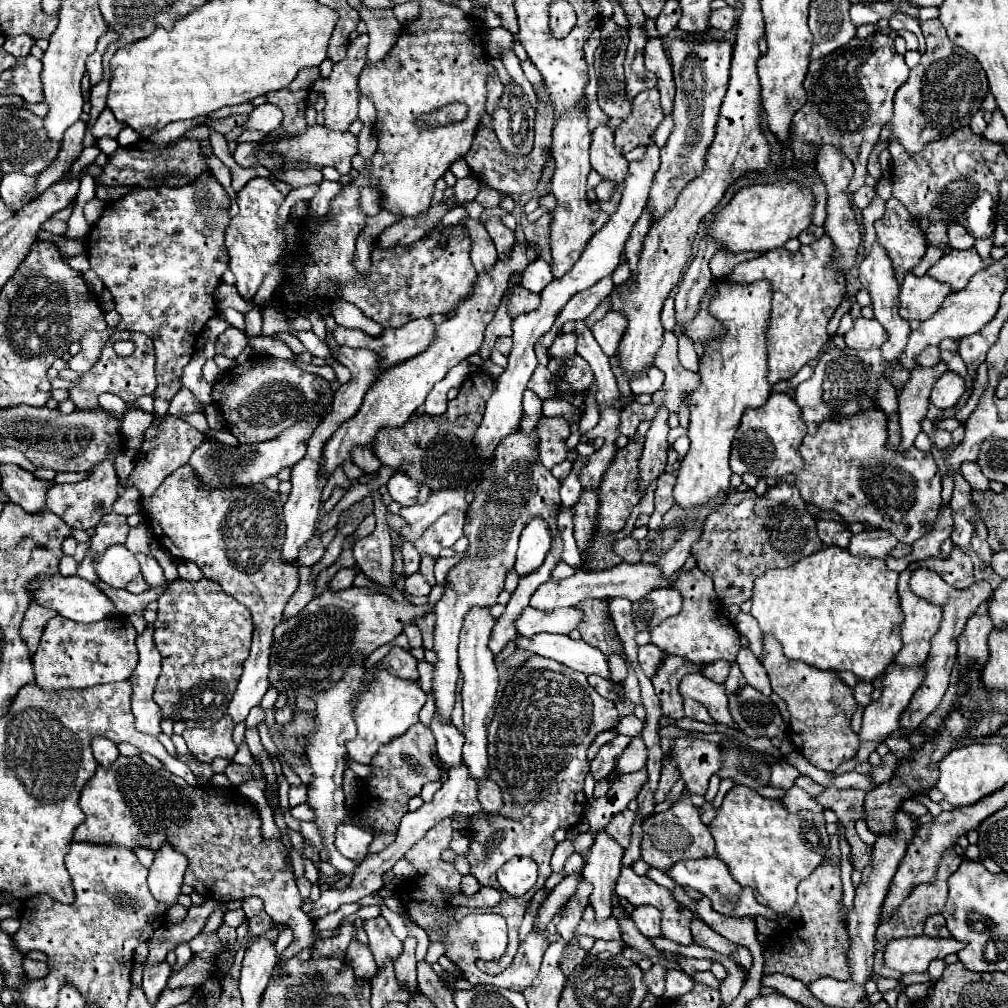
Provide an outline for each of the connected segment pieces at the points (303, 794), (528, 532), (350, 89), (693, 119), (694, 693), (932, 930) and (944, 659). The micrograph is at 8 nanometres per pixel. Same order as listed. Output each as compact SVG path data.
M301 785L301 787L291 787L291 791L289 791L289 805L291 805L291 807L303 803L305 799L307 799L307 787L305 787L305 785Z
M533 519L521 533L517 561L515 561L515 573L519 577L525 577L531 571L539 569L545 561L549 547L551 547L549 529L545 527L545 523L541 519Z
M359 35L357 39L353 39L347 47L347 57L341 63L333 65L331 77L313 83L313 91L319 91L325 95L327 105L323 109L323 115L325 115L325 127L329 127L331 131L347 131L349 125L357 119L357 103L359 103L357 79L361 69L367 65L367 43L369 43L367 35Z
M673 39L669 41L673 75L675 75L675 107L673 107L673 131L661 147L661 167L655 175L655 181L649 191L647 211L651 213L651 223L661 219L669 207L673 207L677 195L685 187L685 183L693 181L703 171L705 151L709 143L713 143L715 125L719 107L723 103L727 83L729 83L729 65L733 45L729 41L689 41L689 39Z
M691 673L685 675L681 685L679 685L679 695L683 699L695 699L703 703L709 711L709 715L727 727L733 727L739 731L739 727L733 723L733 717L729 715L727 707L727 693L725 687L719 683L713 683L711 679L705 679L701 673Z
M931 915L925 923L925 931L931 937L949 937L949 931L945 927L945 917L943 915Z
M915 569L911 575L911 591L935 605L939 605L943 609L943 619L941 619L941 627L937 631L937 635L931 639L931 651L929 651L929 659L927 659L927 675L923 685L919 687L919 691L913 695L911 703L909 703L909 711L905 711L905 715L901 715L901 731L905 735L911 735L923 721L925 717L935 711L935 707L939 705L939 701L943 699L947 685L949 685L949 673L953 669L955 663L955 655L957 655L957 637L963 633L967 619L973 615L973 611L989 597L991 587L987 581L979 581L973 583L969 589L957 591L951 585L947 585L935 571L931 569Z

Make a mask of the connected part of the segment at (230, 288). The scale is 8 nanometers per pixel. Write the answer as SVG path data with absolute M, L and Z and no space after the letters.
M221 283L221 285L217 287L217 291L215 291L215 303L217 303L219 311L223 311L223 309L227 309L227 307L233 307L233 309L237 309L237 311L241 311L241 313L247 313L247 311L253 307L251 303L247 303L247 301L239 295L239 291L237 291L235 285L227 285L227 283Z

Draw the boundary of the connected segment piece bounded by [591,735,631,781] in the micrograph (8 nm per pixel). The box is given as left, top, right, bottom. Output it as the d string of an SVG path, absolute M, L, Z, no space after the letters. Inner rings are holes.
M617 735L615 739L611 739L607 745L603 745L599 749L599 753L595 755L595 759L591 761L591 773L593 773L593 777L597 781L599 779L605 779L613 771L617 755L623 753L623 749L629 745L629 741L631 739L625 737L625 735Z

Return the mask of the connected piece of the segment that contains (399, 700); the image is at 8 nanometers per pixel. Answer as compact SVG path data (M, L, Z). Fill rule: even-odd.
M383 669L373 673L373 681L365 687L363 695L357 703L357 737L347 743L349 757L357 763L367 763L377 753L381 745L387 745L393 737L403 735L411 725L419 721L419 711L425 705L427 695L419 687L417 681L411 679L397 679L395 675L385 673Z

